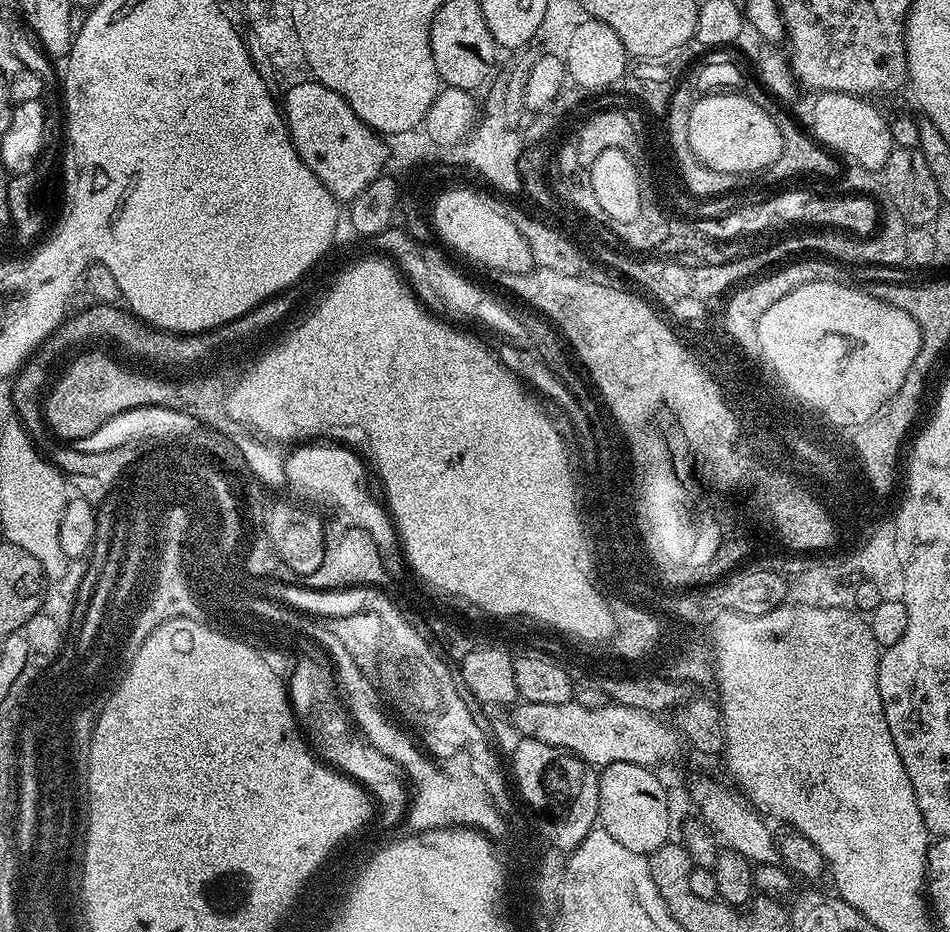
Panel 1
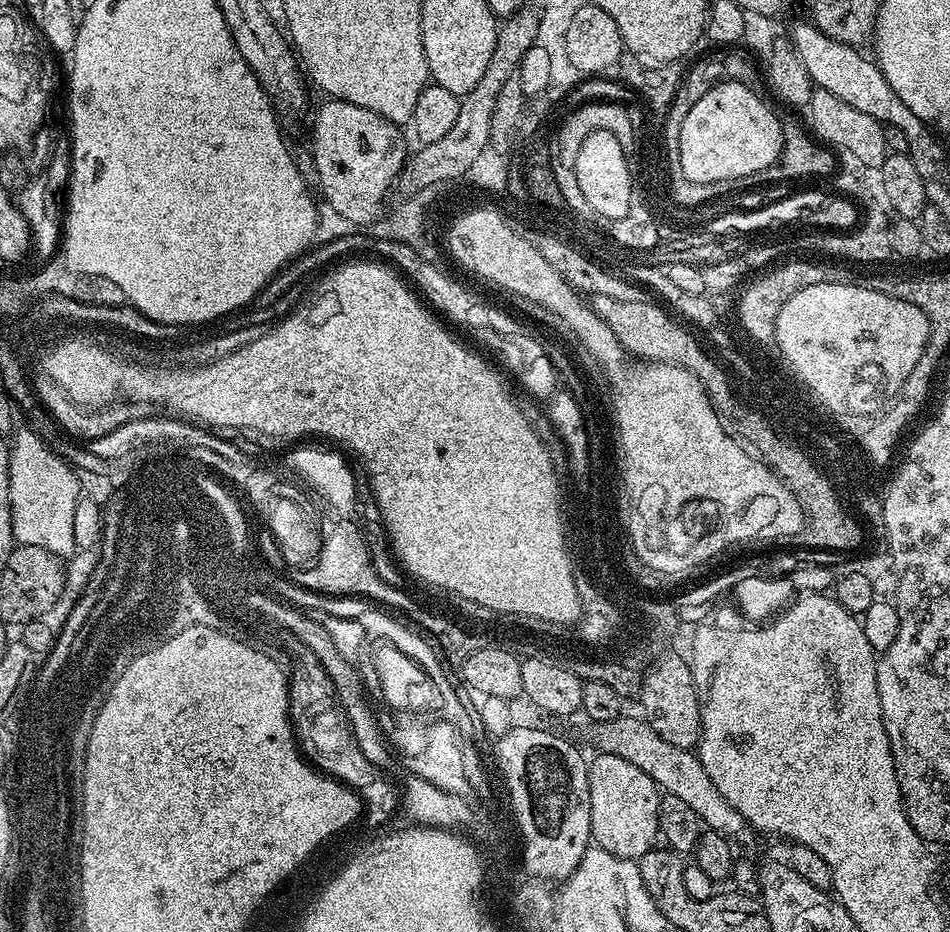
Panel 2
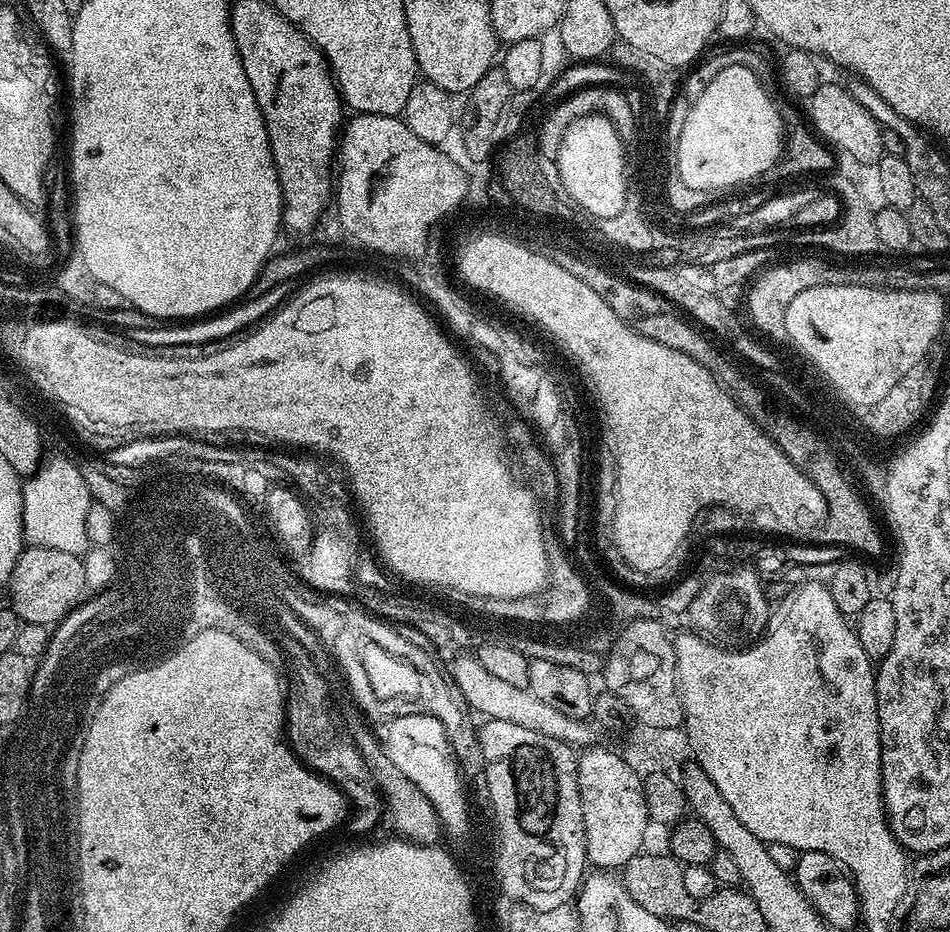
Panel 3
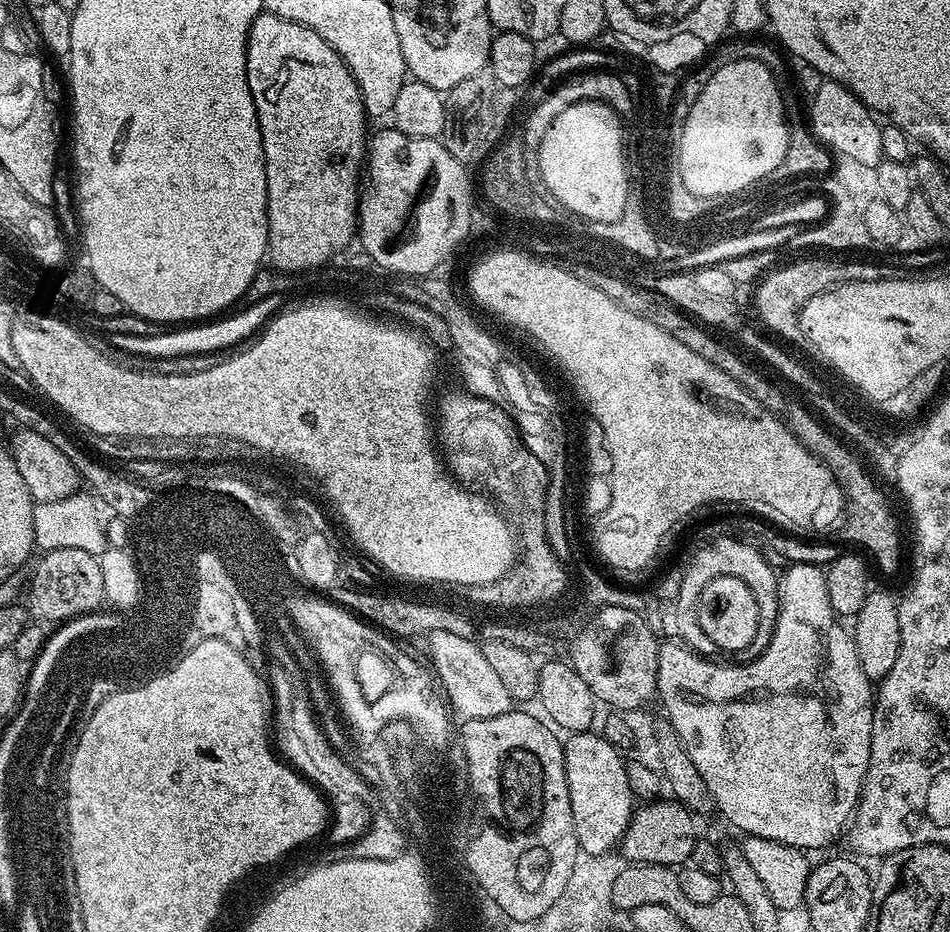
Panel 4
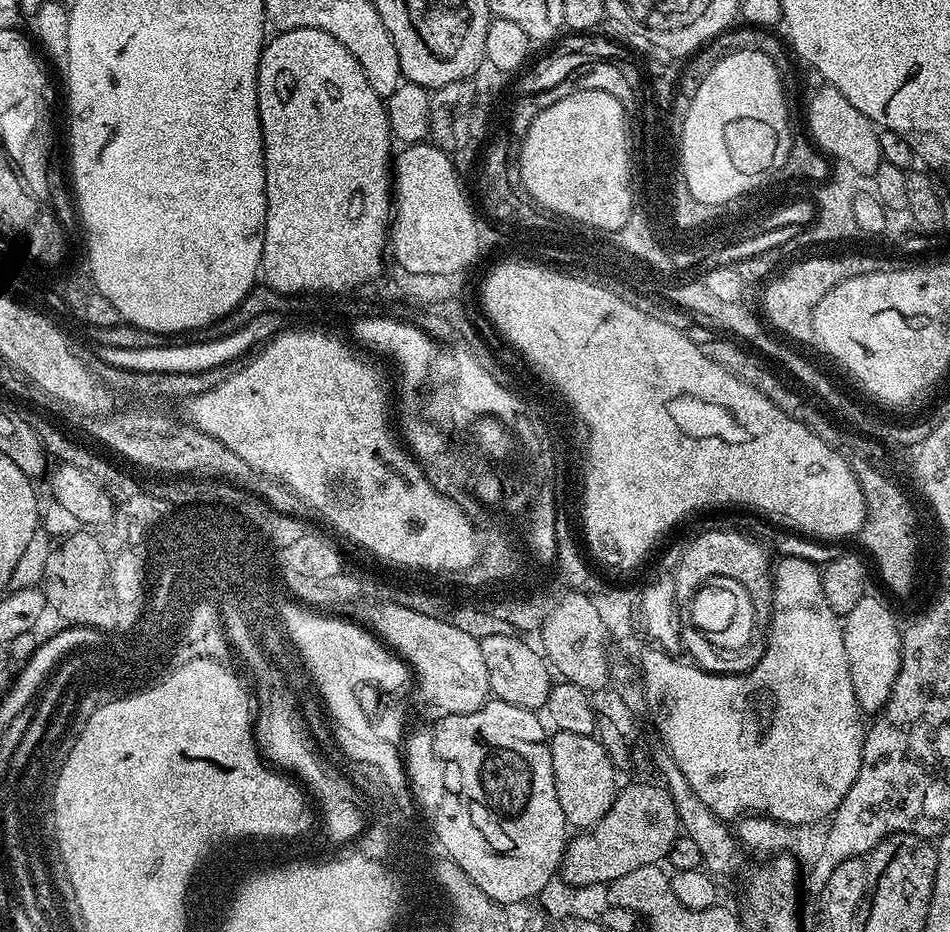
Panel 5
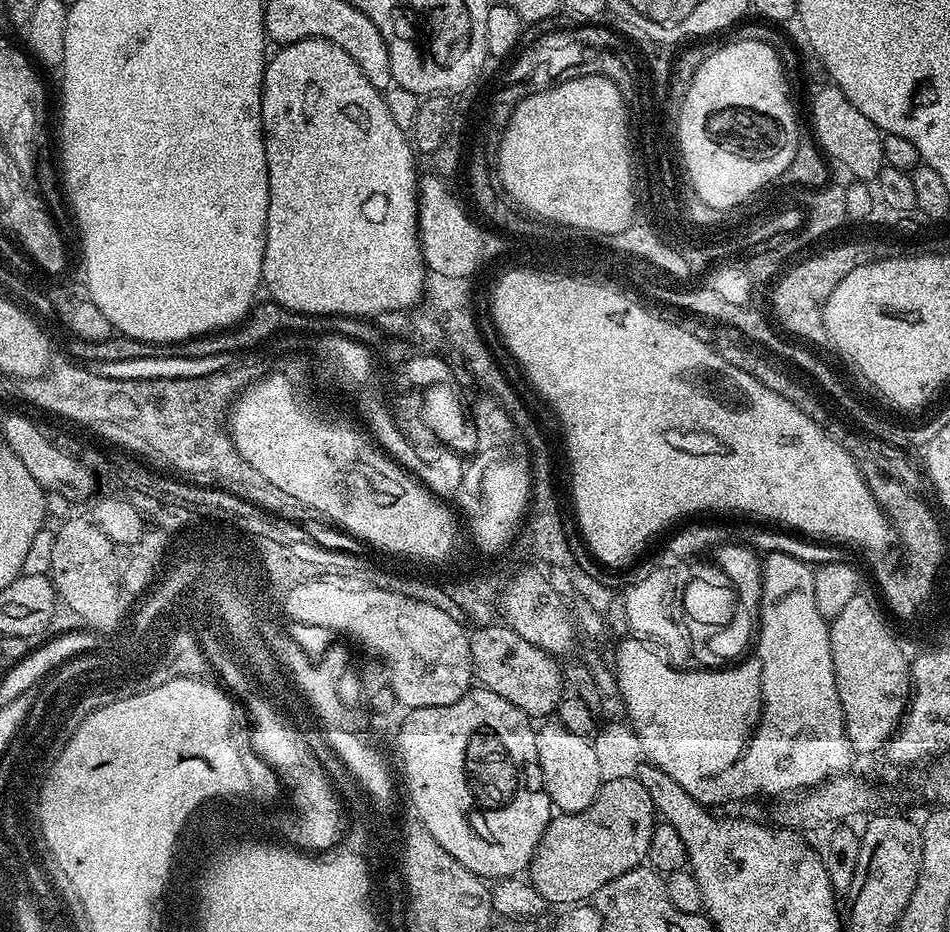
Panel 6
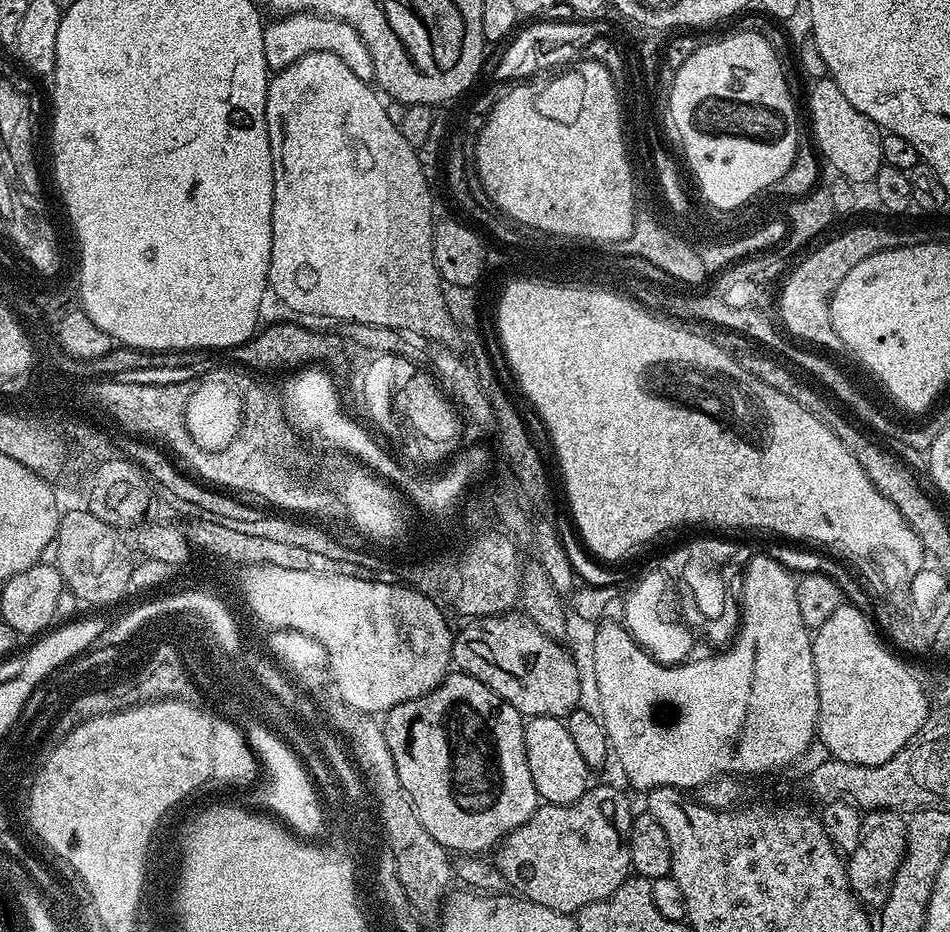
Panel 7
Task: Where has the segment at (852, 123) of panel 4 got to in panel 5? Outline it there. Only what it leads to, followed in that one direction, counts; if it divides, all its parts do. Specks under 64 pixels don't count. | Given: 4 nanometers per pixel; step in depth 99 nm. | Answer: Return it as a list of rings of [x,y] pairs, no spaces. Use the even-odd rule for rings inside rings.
[[[825,86],[813,91],[810,97],[812,97],[812,101],[808,104],[808,128],[812,131],[810,136],[816,148],[831,157],[833,161],[841,160],[846,167],[854,166],[854,170],[860,172],[864,178],[871,177],[882,163],[880,159],[880,132],[877,125],[873,124],[870,118],[866,118],[866,114],[862,114],[862,110],[854,110],[854,106],[850,106],[850,102],[846,102],[846,98],[842,98],[842,94],[837,88]]]

